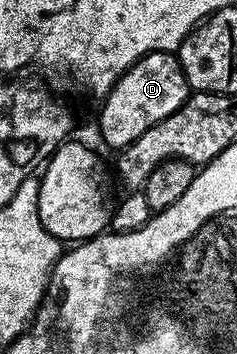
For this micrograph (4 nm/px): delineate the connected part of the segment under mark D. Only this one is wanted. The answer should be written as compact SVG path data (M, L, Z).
M150 52L137 60L101 101L98 132L103 142L113 150L126 148L133 140L140 138L144 130L156 126L156 122L175 112L187 95L188 85L177 55L172 52Z

